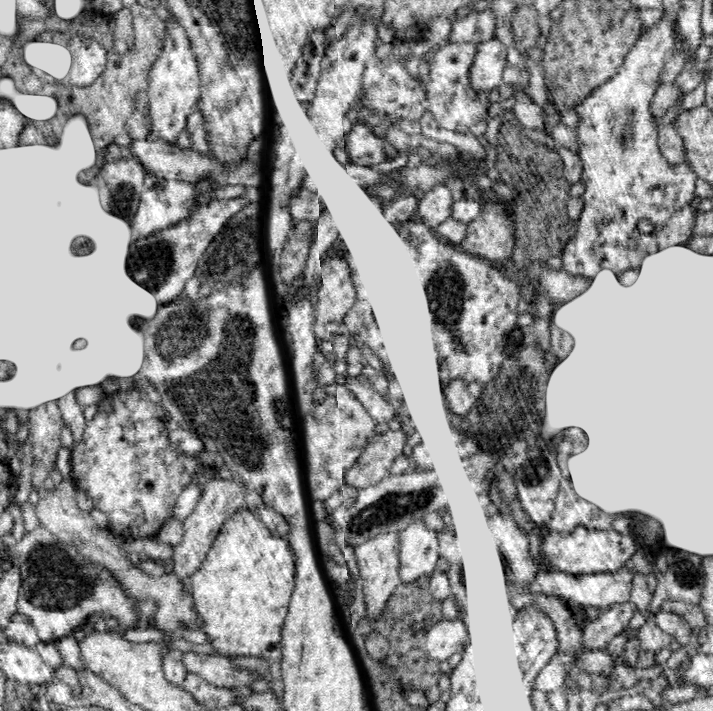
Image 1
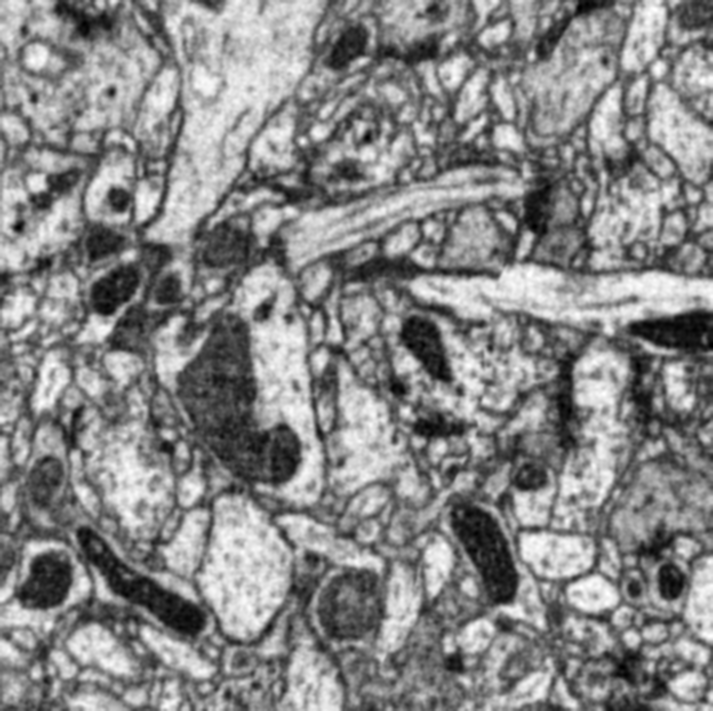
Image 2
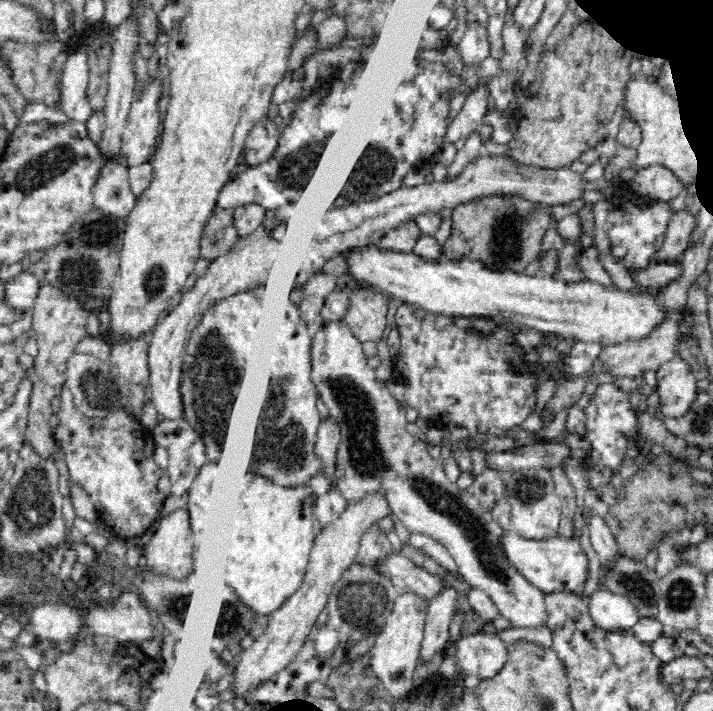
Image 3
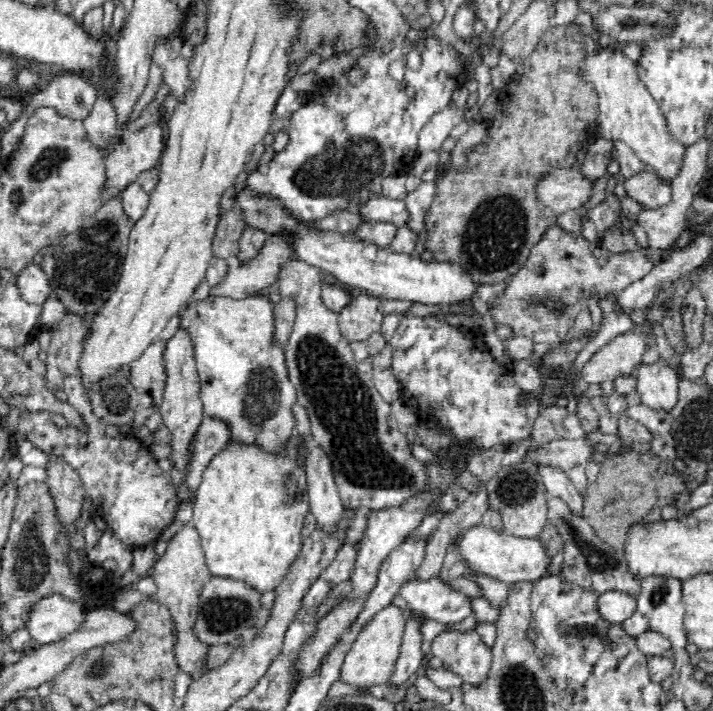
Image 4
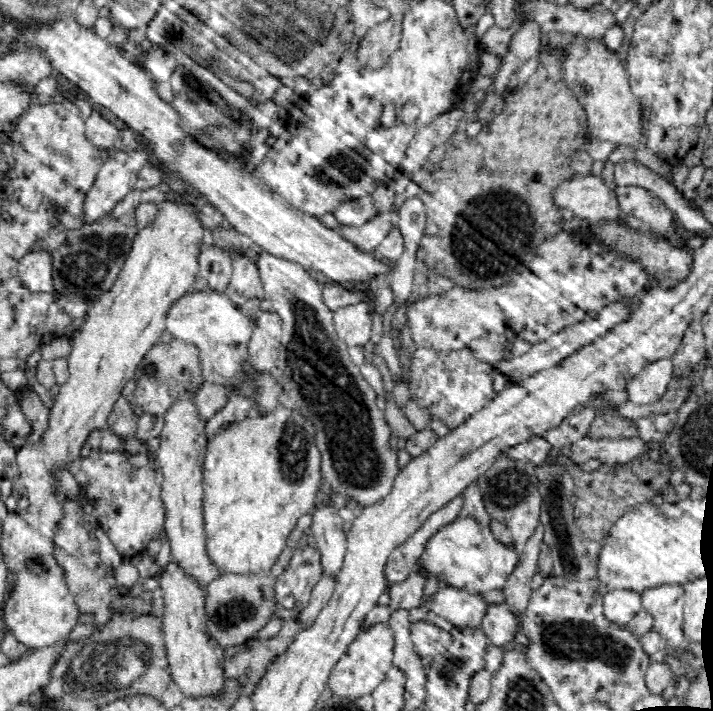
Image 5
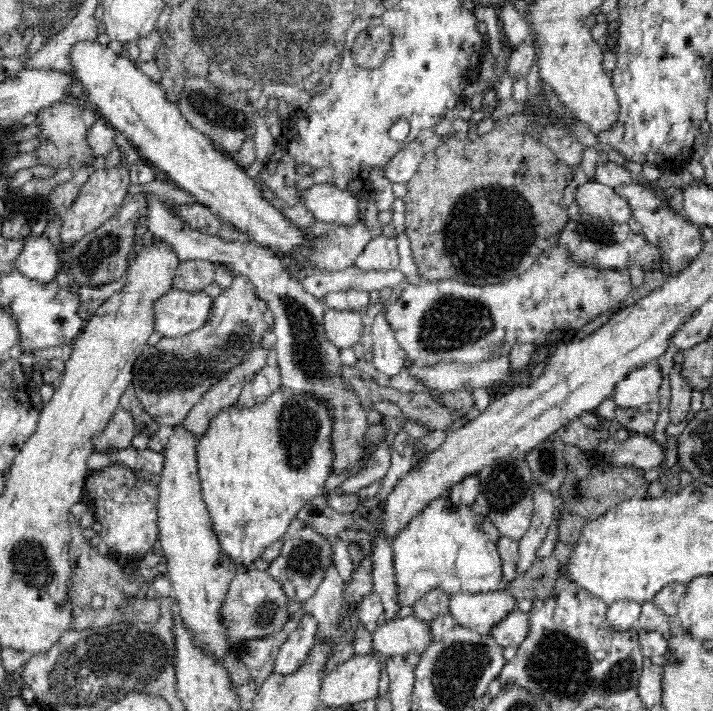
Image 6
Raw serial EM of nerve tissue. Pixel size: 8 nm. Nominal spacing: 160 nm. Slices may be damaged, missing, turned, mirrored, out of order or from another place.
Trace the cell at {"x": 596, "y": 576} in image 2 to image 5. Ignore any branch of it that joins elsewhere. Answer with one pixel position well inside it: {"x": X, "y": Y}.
{"x": 620, "y": 605}

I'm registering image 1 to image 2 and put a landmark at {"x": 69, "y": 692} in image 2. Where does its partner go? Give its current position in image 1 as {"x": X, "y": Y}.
{"x": 69, "y": 696}

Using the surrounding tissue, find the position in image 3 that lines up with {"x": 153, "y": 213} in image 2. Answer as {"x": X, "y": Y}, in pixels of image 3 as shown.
{"x": 148, "y": 202}

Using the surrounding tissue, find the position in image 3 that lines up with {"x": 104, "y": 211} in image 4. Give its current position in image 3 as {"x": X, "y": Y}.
{"x": 97, "y": 208}

